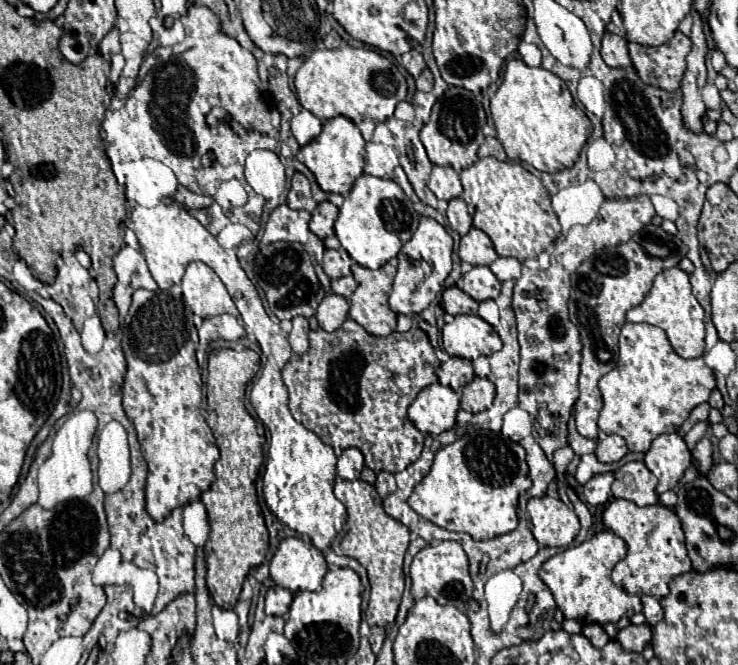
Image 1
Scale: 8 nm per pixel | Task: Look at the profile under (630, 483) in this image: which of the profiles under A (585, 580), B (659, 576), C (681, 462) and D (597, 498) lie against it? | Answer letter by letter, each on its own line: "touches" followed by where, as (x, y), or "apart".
A: apart
B: touches (635, 502)
C: touches (654, 475)
D: touches (612, 484)

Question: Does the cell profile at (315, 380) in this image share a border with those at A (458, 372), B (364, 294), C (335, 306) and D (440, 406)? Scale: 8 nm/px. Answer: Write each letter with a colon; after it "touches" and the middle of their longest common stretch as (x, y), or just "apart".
A: touches (436, 374)
B: touches (367, 331)
C: touches (334, 330)
D: touches (412, 402)

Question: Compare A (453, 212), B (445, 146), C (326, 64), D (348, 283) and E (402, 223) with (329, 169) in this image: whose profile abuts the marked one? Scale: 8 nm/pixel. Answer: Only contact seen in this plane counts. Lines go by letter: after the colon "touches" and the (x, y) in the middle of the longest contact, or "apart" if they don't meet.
A: apart
B: apart
C: touches (342, 116)
D: apart
E: touches (353, 184)

